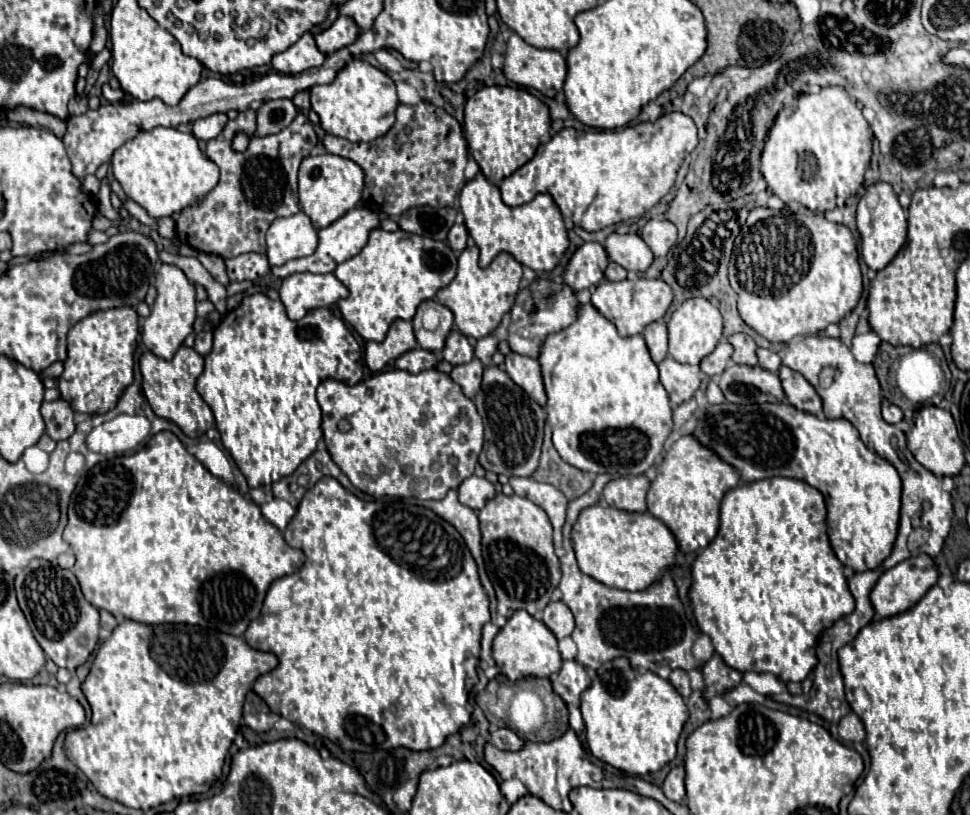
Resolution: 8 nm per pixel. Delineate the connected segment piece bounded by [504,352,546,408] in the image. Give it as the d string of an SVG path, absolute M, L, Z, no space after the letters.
M512 352L514 356L506 356L504 362L504 370L506 374L532 398L536 400L542 408L544 408L544 380L540 380L540 364L538 360L530 358L530 356L522 356Z

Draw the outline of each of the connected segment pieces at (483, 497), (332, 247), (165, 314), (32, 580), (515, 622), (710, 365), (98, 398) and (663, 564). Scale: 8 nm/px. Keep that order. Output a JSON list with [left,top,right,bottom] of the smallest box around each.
[[458,476,496,510],[272,208,380,278],[142,264,196,360],[16,560,100,672],[492,610,562,682],[700,340,732,378],[58,306,138,414],[572,504,678,592]]

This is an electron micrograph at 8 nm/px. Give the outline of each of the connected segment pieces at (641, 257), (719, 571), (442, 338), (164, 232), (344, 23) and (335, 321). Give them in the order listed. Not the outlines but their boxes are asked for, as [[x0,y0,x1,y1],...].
[[604,232,654,272],[690,478,854,682],[412,300,454,352],[157,217,176,239],[314,16,360,54],[196,292,362,488]]

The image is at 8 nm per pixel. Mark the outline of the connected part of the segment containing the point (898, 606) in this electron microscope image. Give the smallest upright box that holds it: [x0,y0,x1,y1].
[870,554,938,618]

